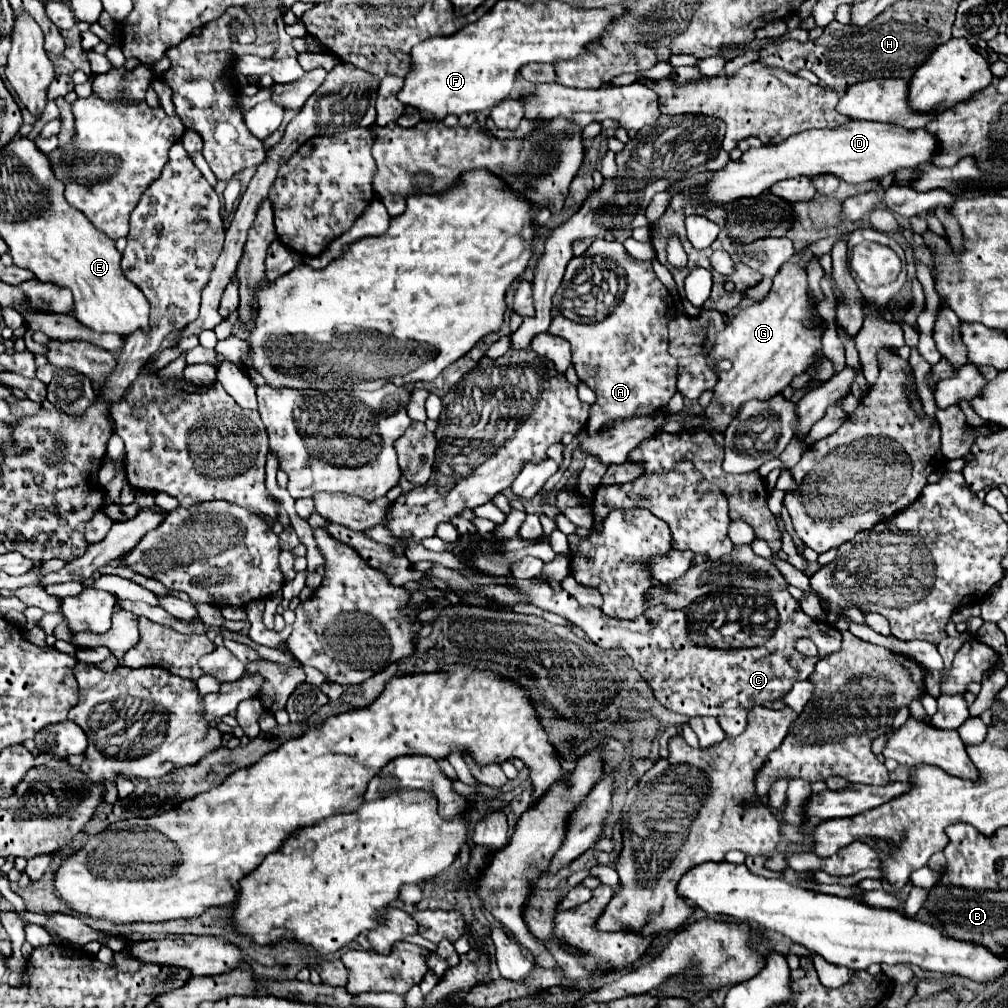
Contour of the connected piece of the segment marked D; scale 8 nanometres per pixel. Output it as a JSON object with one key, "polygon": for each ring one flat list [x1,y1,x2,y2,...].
{"polygon":[[852,120,836,128,800,132,776,146,750,148,742,154,738,162,730,160,724,170,716,172,704,188,708,192,708,200,716,204,726,204,736,198,764,194,774,182,798,176,814,178,820,174,834,174,850,184,858,184,870,178,884,178,898,168,914,168,918,164,930,162,936,148,936,138,932,134,926,134,924,128,906,130,882,122]]}

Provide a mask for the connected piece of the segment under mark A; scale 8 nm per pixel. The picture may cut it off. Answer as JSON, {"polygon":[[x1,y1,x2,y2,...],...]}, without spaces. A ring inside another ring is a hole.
{"polygon":[[596,238,582,256,570,260,562,286,552,300,552,324,548,332,562,336,570,342,576,372,596,394,596,402,590,406,590,418,586,428,588,434,600,434,602,426,610,420,626,420,636,414,648,414,648,410,652,412,654,408,666,406,668,400,674,396,678,362,668,352,668,322,672,314,674,300,666,286,656,278,652,264,630,258,620,242,606,242,602,238],[608,272,616,272,626,282,624,294,616,306,608,306,604,302,606,290,602,290,602,296,594,296,594,286,598,286,598,278,600,282,604,278,608,280]]}

